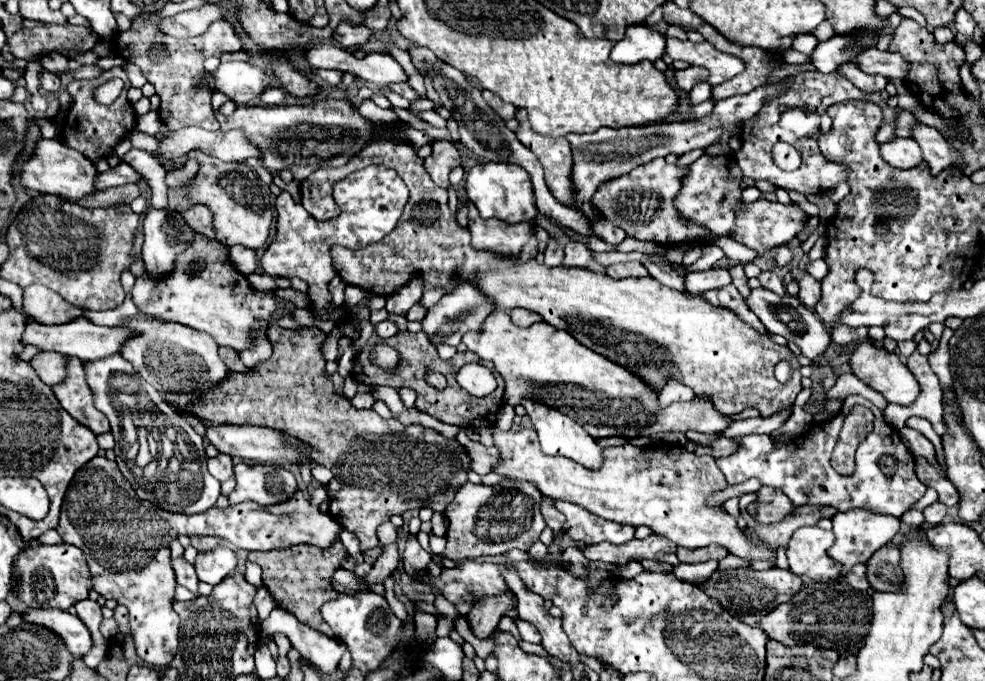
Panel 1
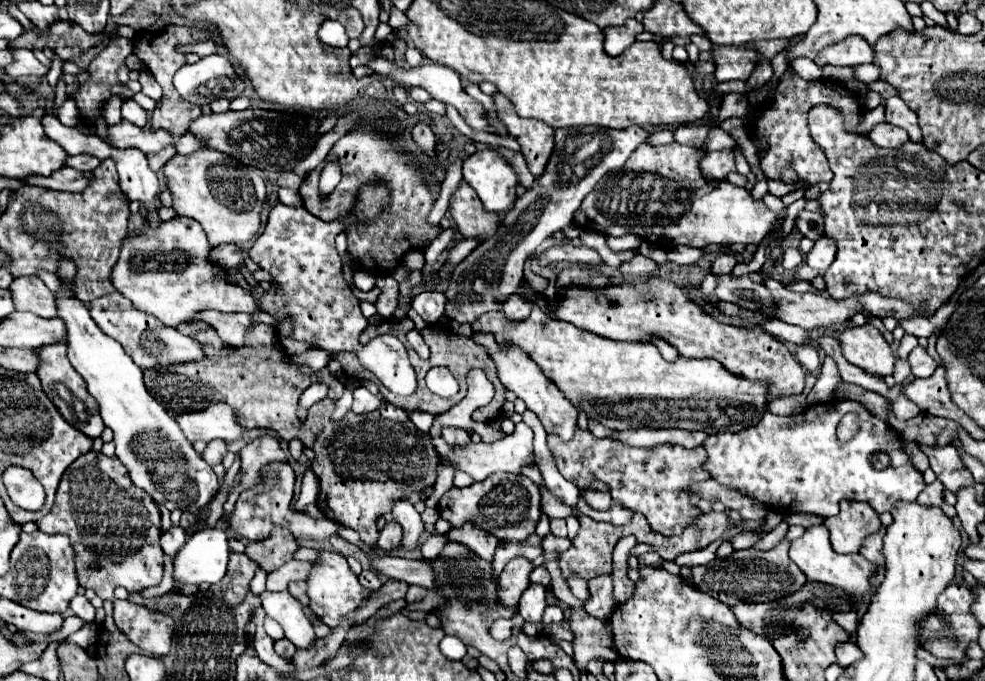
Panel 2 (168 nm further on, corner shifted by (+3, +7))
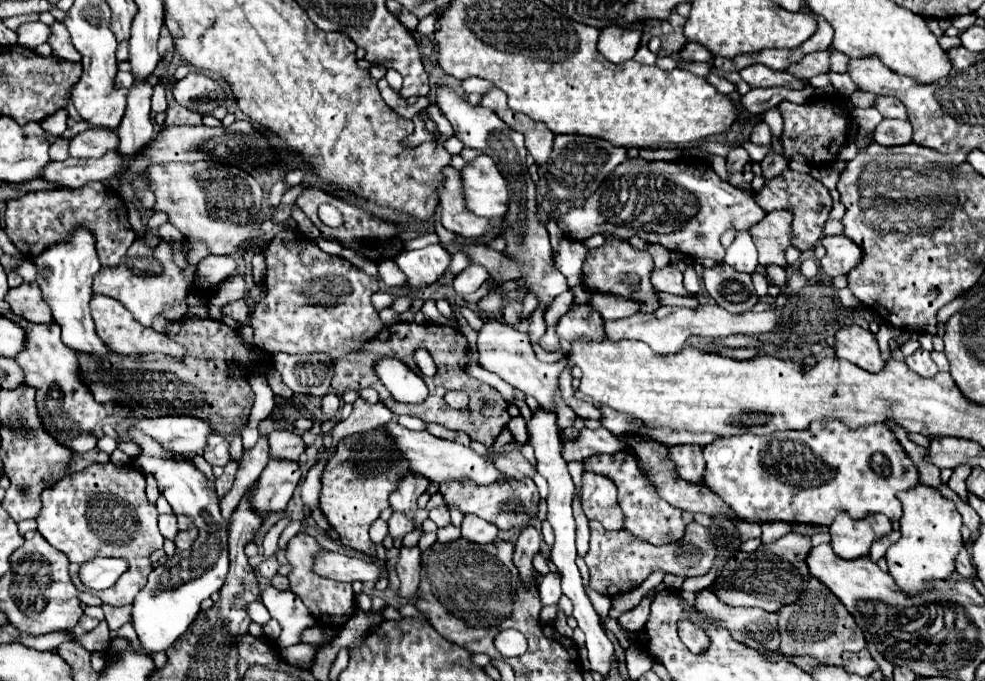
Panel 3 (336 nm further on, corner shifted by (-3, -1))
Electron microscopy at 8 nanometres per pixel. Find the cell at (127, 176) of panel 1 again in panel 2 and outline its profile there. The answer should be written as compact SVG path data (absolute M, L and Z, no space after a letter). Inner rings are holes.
M64 167L64 169L58 169L56 173L52 173L52 177L26 177L24 183L34 185L34 187L58 189L58 191L80 191L88 185L90 177L92 177L92 173Z

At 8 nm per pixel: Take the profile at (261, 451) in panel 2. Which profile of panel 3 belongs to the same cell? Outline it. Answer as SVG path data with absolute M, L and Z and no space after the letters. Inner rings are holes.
M272 431L268 435L268 445L270 445L270 457L288 459L288 461L300 459L300 455L306 449L300 435L290 431Z

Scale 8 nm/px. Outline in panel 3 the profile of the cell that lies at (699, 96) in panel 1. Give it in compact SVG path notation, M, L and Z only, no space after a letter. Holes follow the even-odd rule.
M830 47L829 50L832 53L830 58L830 70L835 73L846 73L850 58L844 55L844 53L836 51L833 47Z

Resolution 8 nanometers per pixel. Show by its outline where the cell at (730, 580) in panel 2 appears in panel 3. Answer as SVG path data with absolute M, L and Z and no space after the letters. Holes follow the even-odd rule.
M788 533L770 545L760 545L754 553L736 551L724 569L718 573L710 591L726 605L760 607L764 611L778 611L784 605L798 601L806 591L810 573L806 569L806 553L810 551L810 537Z

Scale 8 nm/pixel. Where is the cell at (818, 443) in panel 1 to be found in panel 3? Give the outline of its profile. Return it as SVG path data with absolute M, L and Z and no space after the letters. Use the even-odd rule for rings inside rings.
M840 419L814 421L804 431L778 431L766 437L734 435L722 437L704 447L706 471L704 483L718 493L740 519L752 523L788 521L810 525L832 525L840 511L848 511L854 519L862 519L868 513L884 513L890 521L898 521L902 505L896 497L898 491L908 491L918 485L918 471L894 433L882 425L866 425L848 429Z

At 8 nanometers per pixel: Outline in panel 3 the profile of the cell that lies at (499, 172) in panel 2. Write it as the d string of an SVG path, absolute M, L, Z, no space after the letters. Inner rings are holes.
M478 155L462 169L464 197L470 211L478 217L504 217L508 213L508 187L506 179L494 165L492 157Z

